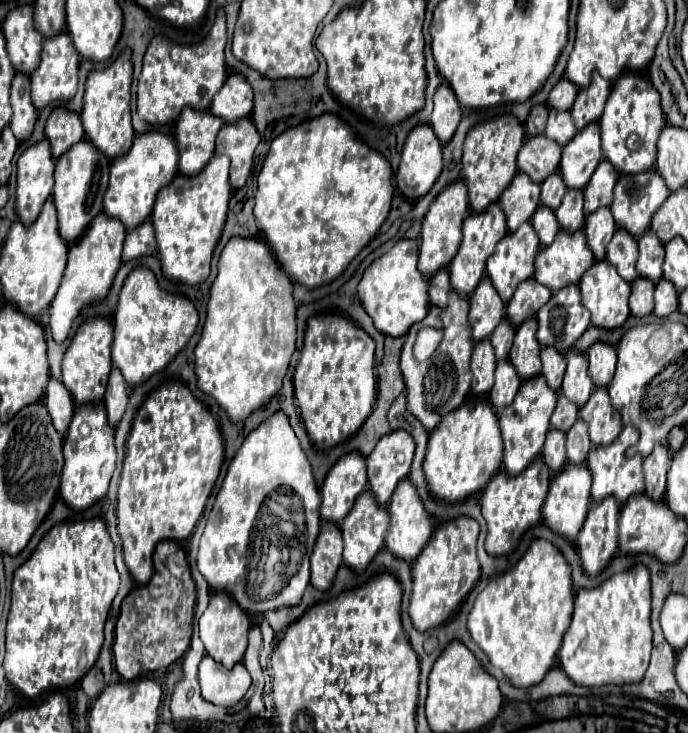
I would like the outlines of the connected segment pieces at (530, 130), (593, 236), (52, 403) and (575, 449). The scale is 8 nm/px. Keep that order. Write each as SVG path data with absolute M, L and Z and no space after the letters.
M546 104L534 106L534 110L530 110L530 116L528 116L526 124L524 124L524 126L526 126L526 134L528 134L528 136L542 134L542 132L544 132L546 118L548 118L548 106L546 106Z
M602 206L596 212L586 216L584 232L588 238L588 246L596 254L596 260L604 258L604 250L606 250L612 234L614 234L614 230L616 230L616 222L614 222L608 206Z
M52 378L46 386L46 394L44 394L44 404L52 416L52 422L56 426L56 430L60 434L64 434L68 430L68 424L72 420L72 414L74 414L74 398L72 394L68 392L68 388Z
M582 418L574 422L574 426L566 432L566 456L570 464L578 464L586 460L586 454L590 450L592 442L588 436L588 426Z

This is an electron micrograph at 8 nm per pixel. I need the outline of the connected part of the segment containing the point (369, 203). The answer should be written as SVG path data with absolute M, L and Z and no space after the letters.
M330 112L292 126L272 140L258 174L254 216L282 270L306 288L318 288L336 280L348 268L350 260L374 238L388 218L392 194L390 162L378 150L372 152L344 120Z

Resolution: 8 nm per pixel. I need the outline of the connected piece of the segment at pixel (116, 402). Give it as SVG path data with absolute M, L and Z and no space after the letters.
M112 368L110 378L108 378L108 388L106 388L106 394L104 394L104 406L106 406L106 412L108 412L108 422L112 426L116 426L120 422L120 418L126 410L128 392L130 392L130 386L126 386L122 372L118 368Z

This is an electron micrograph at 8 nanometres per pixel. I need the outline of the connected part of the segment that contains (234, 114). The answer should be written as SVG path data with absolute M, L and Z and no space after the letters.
M230 74L222 90L214 96L210 112L224 122L234 122L242 116L250 116L252 106L252 86L242 74Z

